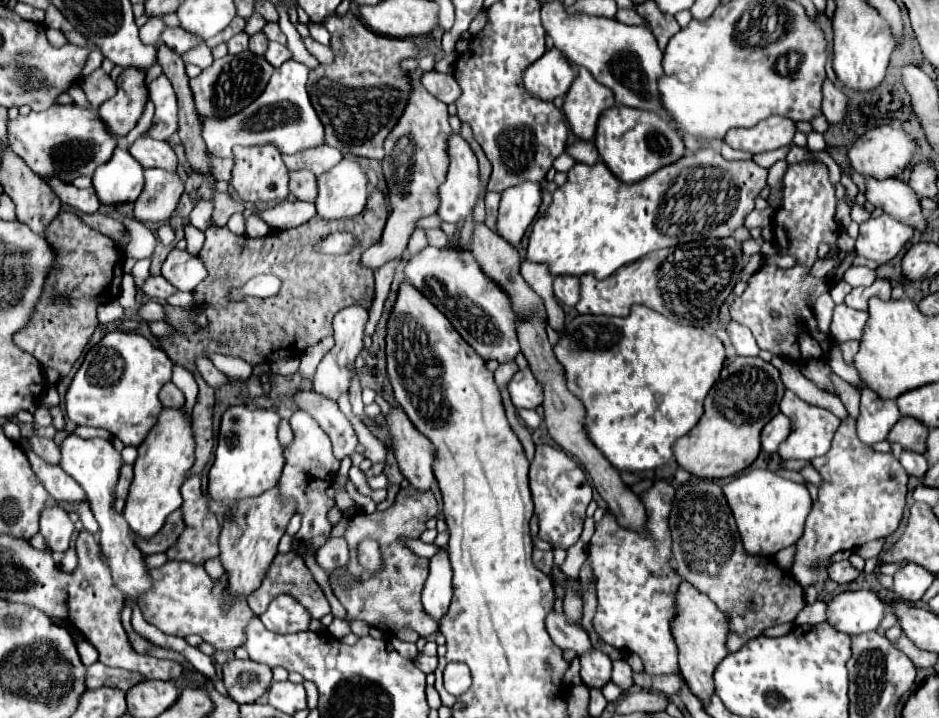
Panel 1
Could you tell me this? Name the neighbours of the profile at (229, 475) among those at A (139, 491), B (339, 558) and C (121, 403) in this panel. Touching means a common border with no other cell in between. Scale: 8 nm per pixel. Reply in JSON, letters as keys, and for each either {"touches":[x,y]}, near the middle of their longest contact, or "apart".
{"A":"apart","B":"apart","C":"apart"}

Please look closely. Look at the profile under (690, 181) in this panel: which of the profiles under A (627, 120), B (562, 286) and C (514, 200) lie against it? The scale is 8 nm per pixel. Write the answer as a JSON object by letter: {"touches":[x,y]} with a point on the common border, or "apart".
{"A":{"touches":[644,177]},"B":{"touches":[566,274]},"C":{"touches":[531,224]}}

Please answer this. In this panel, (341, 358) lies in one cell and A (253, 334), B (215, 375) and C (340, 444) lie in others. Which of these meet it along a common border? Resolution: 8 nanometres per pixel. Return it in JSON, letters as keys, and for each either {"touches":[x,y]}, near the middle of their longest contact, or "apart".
{"A":{"touches":[342,309]},"B":"apart","C":{"touches":[322,396]}}

